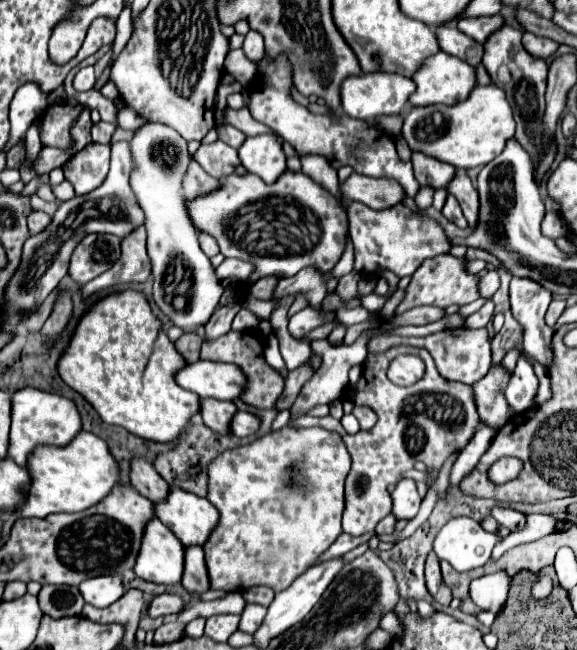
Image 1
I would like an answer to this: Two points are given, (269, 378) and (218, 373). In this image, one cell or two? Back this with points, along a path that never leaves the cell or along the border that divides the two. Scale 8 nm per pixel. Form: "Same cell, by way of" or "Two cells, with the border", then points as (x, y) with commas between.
Two cells, with the border (199, 359), (236, 364), (244, 373), (244, 376), (246, 376), (246, 385), (240, 399)

